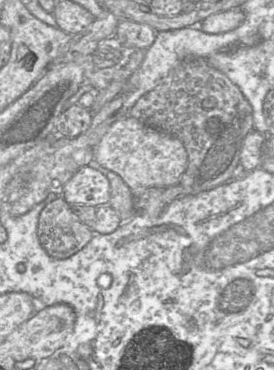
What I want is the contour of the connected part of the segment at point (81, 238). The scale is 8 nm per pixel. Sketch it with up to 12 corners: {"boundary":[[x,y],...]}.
{"boundary":[[60,196],[41,211],[37,234],[51,257],[65,259],[94,232]]}

